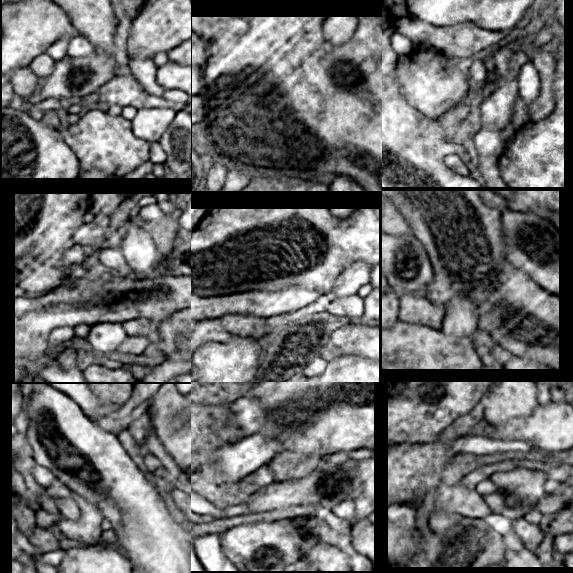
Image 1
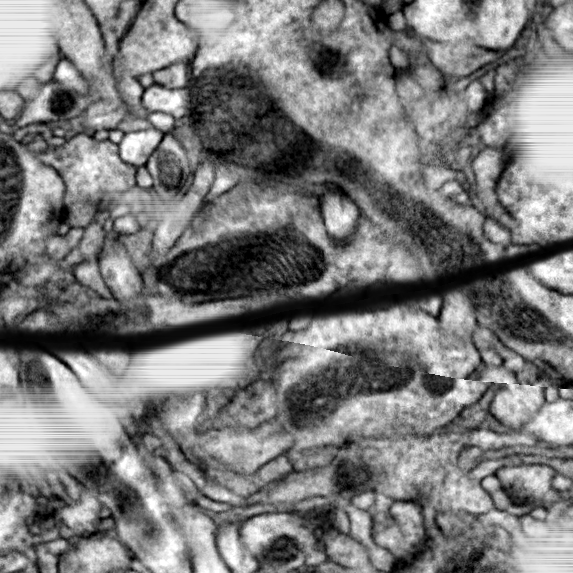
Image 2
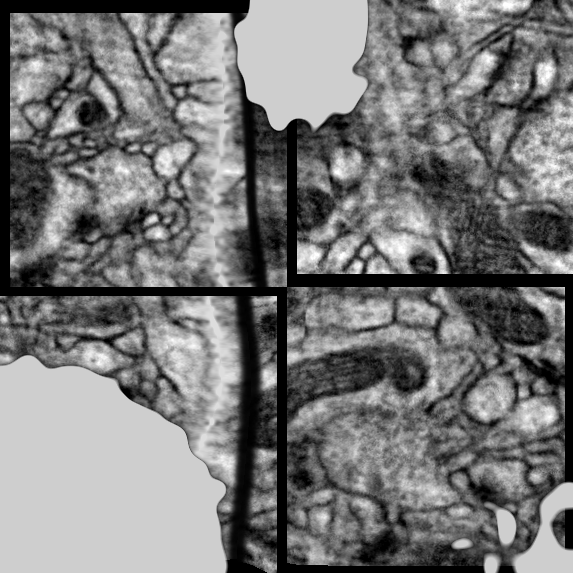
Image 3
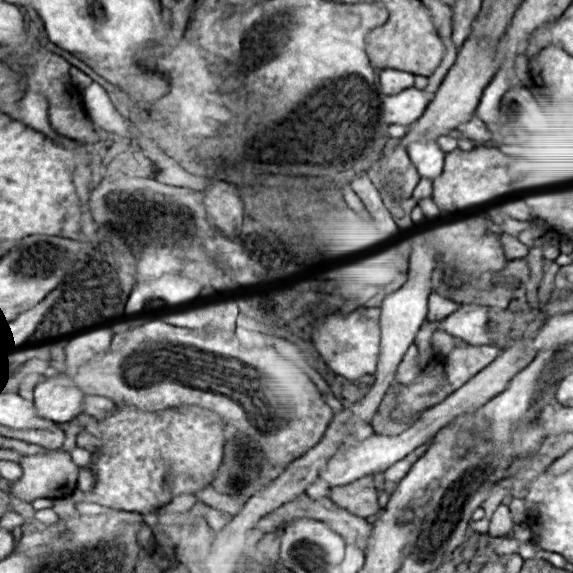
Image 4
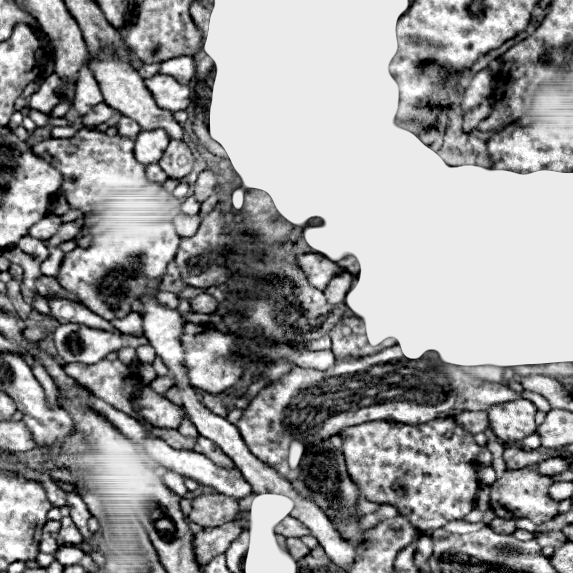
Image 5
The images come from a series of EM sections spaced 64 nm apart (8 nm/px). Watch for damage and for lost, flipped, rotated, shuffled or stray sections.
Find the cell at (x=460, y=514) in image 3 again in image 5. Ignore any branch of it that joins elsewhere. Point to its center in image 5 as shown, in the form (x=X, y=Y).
(x=456, y=527)

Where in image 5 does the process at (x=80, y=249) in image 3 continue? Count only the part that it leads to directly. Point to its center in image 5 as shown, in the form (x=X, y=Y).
(x=45, y=230)

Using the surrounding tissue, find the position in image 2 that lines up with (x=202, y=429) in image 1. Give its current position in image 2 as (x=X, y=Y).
(x=221, y=412)

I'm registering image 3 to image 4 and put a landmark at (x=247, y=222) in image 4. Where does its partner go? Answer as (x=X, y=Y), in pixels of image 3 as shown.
(x=326, y=183)

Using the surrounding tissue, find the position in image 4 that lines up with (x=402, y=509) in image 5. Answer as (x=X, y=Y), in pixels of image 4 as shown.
(x=166, y=495)

